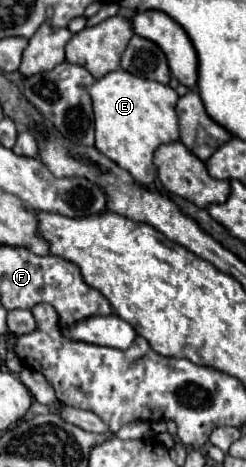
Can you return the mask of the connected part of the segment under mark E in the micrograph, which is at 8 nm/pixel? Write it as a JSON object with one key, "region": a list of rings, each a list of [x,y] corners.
{"region":[[[123,68],[95,80],[87,90],[95,114],[95,148],[131,172],[139,184],[153,184],[157,180],[157,166],[153,164],[155,148],[179,140],[179,120],[175,112],[177,92],[171,86],[133,76]]]}

